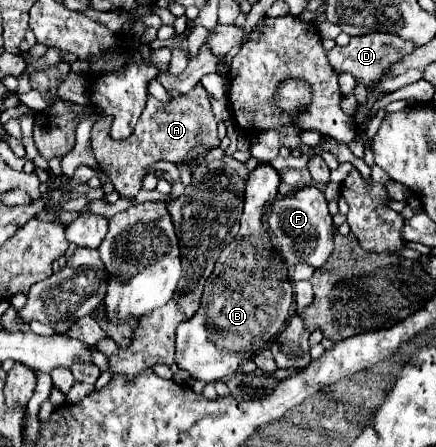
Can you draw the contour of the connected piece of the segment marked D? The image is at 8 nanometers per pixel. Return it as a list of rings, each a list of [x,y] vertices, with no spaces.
[[[371,32],[371,34],[363,34],[363,36],[355,36],[351,38],[351,42],[347,46],[335,46],[331,52],[327,52],[327,60],[333,66],[333,70],[337,74],[341,72],[349,72],[357,78],[357,82],[365,84],[367,88],[375,88],[377,84],[381,84],[383,80],[389,78],[389,68],[395,62],[401,62],[405,56],[413,54],[417,46],[413,46],[413,42],[409,40],[401,40],[395,34],[387,34],[387,32]]]

